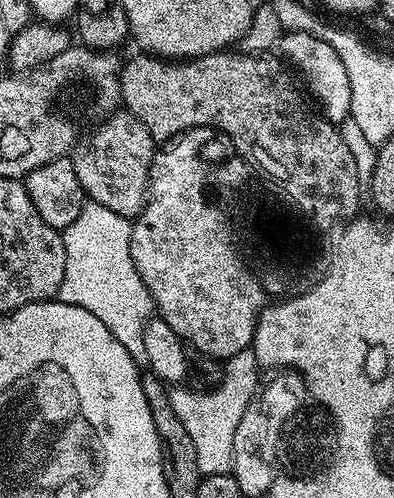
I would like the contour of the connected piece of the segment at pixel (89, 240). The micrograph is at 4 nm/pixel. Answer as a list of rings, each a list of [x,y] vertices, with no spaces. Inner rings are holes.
[[[84,202],[77,221],[61,232],[65,245],[65,281],[61,281],[57,299],[93,313],[125,345],[129,357],[143,365],[147,363],[145,333],[155,303],[149,289],[145,289],[145,281],[141,281],[141,273],[137,273],[137,265],[133,265],[131,224],[132,220],[113,213],[113,209],[105,209],[105,205]]]

